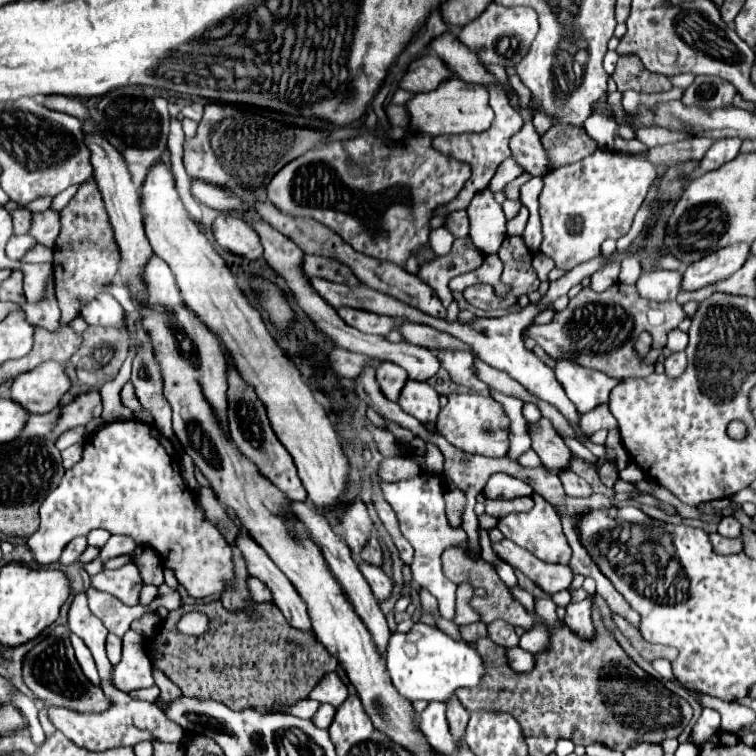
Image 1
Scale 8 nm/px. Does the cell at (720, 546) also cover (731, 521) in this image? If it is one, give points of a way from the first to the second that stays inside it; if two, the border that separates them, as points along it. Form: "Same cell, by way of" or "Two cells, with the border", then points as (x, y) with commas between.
Two cells, with the border (718, 533), (725, 538), (735, 539), (741, 537)

